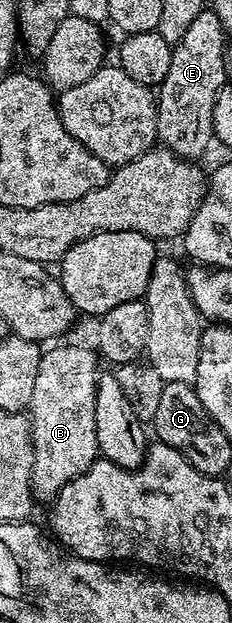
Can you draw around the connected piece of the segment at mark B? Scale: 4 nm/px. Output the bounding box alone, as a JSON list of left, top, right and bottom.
[30,345,102,502]

